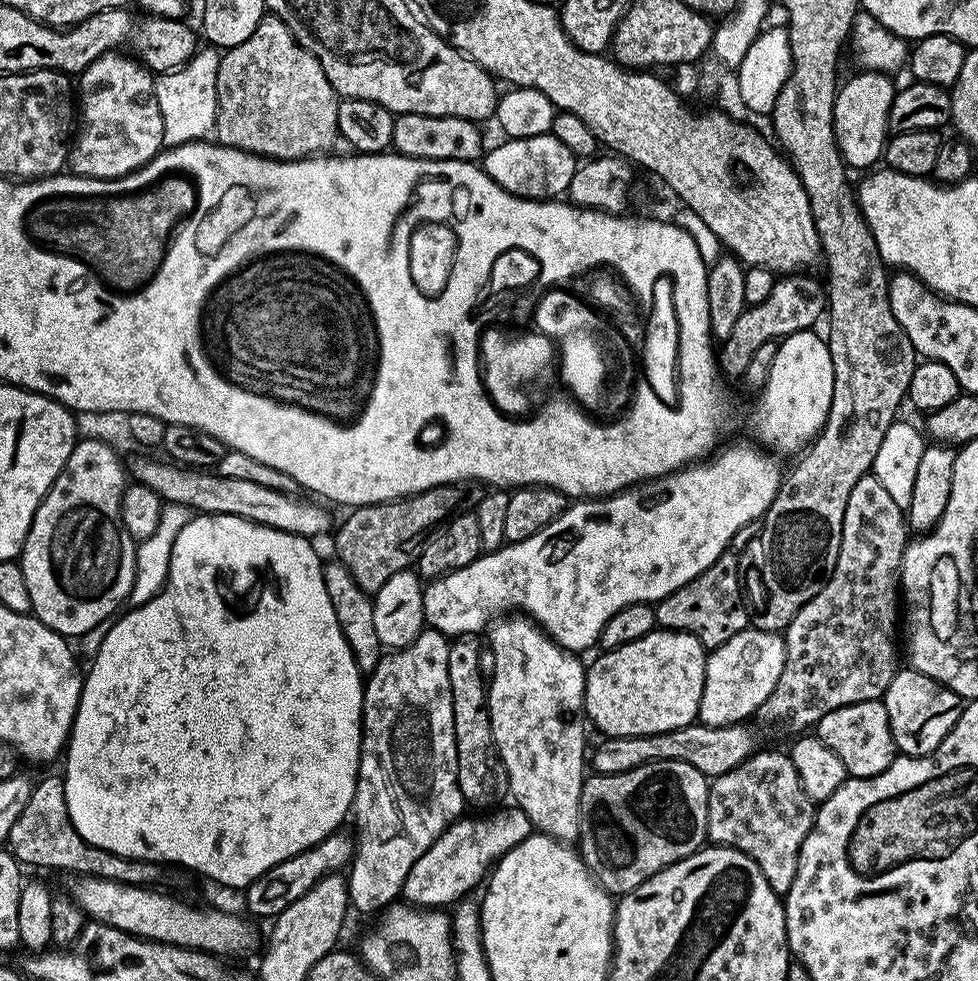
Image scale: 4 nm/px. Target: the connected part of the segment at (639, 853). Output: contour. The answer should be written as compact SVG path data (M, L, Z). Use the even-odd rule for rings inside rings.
M655 760L649 764L638 766L634 770L626 770L622 774L610 774L609 776L589 775L582 786L582 798L580 799L580 838L578 851L588 871L596 878L597 884L609 894L623 894L642 886L656 872L661 872L666 866L686 858L690 854L699 852L705 847L708 840L708 823L706 822L706 810L708 809L709 777L704 776L694 766L677 760Z

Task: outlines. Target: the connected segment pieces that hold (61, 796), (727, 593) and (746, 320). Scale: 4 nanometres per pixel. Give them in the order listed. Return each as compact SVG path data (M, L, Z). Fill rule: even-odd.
M59 775L44 776L35 781L26 810L18 814L18 822L10 829L7 847L21 865L32 868L57 868L60 872L76 872L77 877L93 876L99 880L116 880L120 884L156 886L166 871L163 863L155 860L131 860L110 850L95 848L70 822L70 810L66 806L64 781Z
M753 522L742 526L734 534L727 550L716 559L709 568L702 570L698 578L686 582L666 598L655 601L656 622L661 629L669 632L685 632L704 643L705 649L711 650L722 646L734 634L749 627L748 608L744 605L744 596L740 593L740 551L748 543L755 541L762 531L759 523Z
M784 274L777 279L776 285L770 290L770 294L761 304L754 304L745 307L744 313L738 318L734 330L730 330L730 338L726 338L722 342L724 349L718 352L718 368L721 373L724 372L728 376L743 377L744 371L750 364L750 358L754 355L754 350L758 349L762 343L767 340L779 341L785 336L794 334L795 332L807 332L817 327L816 323L821 323L822 317L826 312L826 288L823 283L820 284L812 276L804 276L808 274Z

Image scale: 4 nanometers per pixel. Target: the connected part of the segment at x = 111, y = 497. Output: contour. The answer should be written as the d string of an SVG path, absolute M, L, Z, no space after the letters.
M80 438L34 514L18 563L22 578L26 578L26 590L30 590L31 615L59 636L84 636L86 630L111 621L125 607L130 586L134 586L137 545L122 526L120 507L125 487L126 464L120 461L119 454L104 440Z

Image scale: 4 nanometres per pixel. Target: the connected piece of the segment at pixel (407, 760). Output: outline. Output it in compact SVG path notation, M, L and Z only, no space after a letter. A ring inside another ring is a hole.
M425 627L424 631L410 642L410 646L397 648L381 655L378 666L367 677L364 685L364 718L362 721L362 735L360 738L360 765L358 766L358 778L356 779L356 796L352 799L351 815L356 816L356 832L354 831L355 852L347 873L348 899L351 907L360 912L379 913L388 907L401 895L403 882L409 874L414 862L430 850L430 846L445 830L448 825L461 819L463 808L466 808L466 801L462 790L458 786L458 750L456 749L456 735L454 734L454 706L450 694L450 674L448 673L448 650L450 647L449 637L443 636L434 628Z

